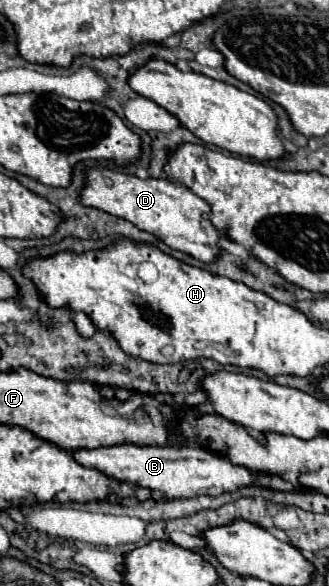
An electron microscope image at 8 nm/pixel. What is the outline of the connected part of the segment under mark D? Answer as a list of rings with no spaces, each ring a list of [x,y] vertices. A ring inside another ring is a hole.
[[[87,168],[85,186],[81,190],[81,204],[87,208],[103,210],[111,216],[125,218],[139,230],[157,236],[173,250],[191,254],[201,262],[213,262],[215,254],[219,254],[217,240],[223,234],[215,230],[209,220],[205,220],[205,214],[209,214],[207,202],[203,202],[183,184],[171,182],[167,178],[141,180],[133,174],[123,174],[111,168]]]

